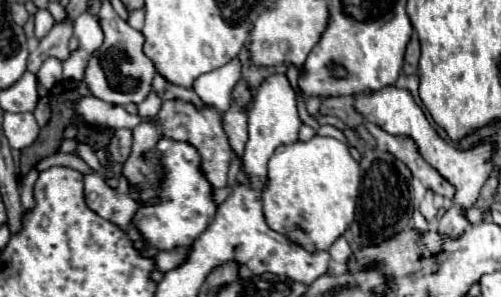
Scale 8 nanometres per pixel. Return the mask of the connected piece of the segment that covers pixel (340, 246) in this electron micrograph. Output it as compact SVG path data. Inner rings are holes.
M341 236L341 238L335 241L333 246L329 249L329 253L333 260L343 264L348 263L352 250L345 236Z

